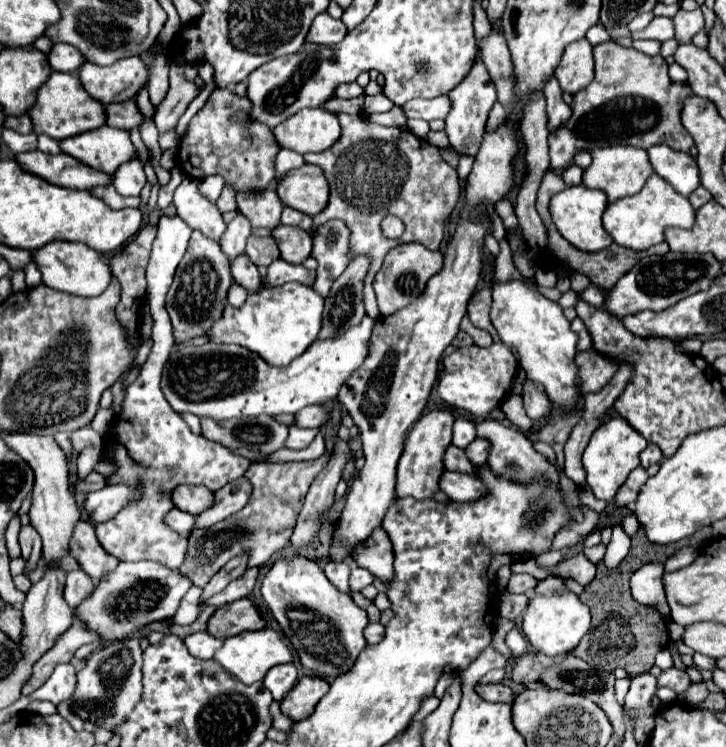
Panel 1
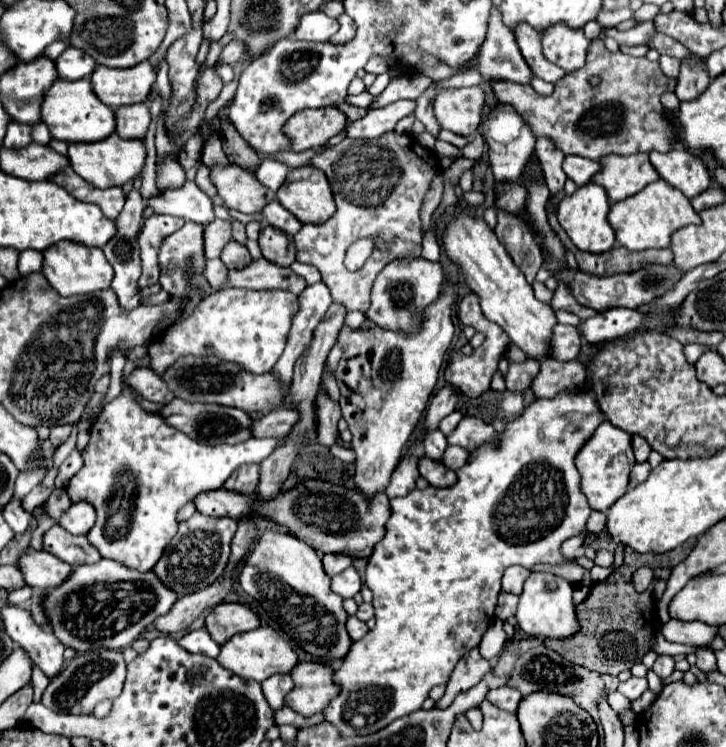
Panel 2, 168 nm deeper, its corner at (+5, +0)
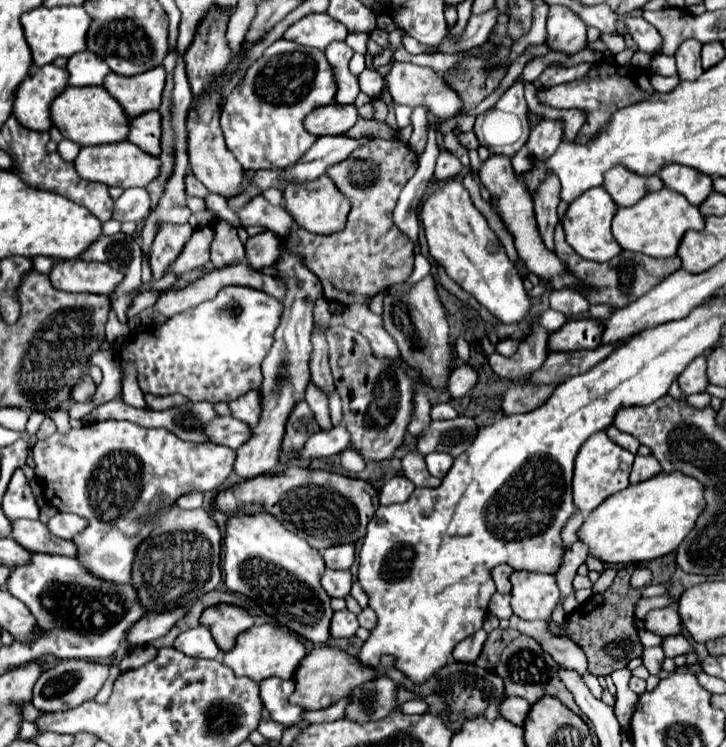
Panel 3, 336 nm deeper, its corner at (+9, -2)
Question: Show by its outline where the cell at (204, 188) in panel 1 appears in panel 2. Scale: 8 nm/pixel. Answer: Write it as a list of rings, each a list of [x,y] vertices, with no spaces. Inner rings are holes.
[[[213,132],[213,136],[209,136],[209,144],[205,144],[203,148],[203,164],[211,166],[217,162],[227,162],[227,156],[221,148],[221,137]]]

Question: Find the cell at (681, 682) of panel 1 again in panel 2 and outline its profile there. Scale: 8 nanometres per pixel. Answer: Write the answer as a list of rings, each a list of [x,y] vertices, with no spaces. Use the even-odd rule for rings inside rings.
[[[657,656],[657,660],[655,660],[655,664],[653,664],[651,670],[653,670],[659,678],[667,678],[667,676],[671,676],[671,672],[675,670],[673,666],[675,666],[675,660],[673,660],[671,656]]]

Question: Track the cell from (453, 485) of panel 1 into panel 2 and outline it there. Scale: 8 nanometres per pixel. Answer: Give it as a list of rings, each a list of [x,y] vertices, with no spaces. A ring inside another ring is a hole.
[[[423,456],[417,466],[419,466],[419,474],[435,488],[447,488],[457,480],[453,470],[447,470],[441,462],[431,462],[431,458],[427,456]]]

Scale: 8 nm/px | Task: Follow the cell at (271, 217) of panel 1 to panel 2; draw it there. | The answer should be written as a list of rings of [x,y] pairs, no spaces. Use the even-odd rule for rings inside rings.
[[[237,164],[213,166],[211,182],[215,184],[227,208],[245,214],[261,212],[263,206],[267,206],[275,198],[275,194],[269,188],[265,188],[251,172],[243,170]]]

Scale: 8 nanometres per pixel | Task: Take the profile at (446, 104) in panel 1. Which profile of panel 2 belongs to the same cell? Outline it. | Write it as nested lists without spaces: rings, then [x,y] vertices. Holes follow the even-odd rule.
[[[397,100],[393,104],[387,104],[383,108],[377,110],[369,110],[369,114],[357,122],[351,122],[347,126],[347,138],[379,138],[391,130],[395,130],[395,124],[407,116],[415,112],[415,100]]]

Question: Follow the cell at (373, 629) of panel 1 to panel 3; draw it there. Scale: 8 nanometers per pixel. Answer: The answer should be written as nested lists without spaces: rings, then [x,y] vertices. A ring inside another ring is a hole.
[[[341,610],[341,612],[333,614],[333,620],[331,620],[331,636],[333,638],[353,638],[357,628],[359,628],[359,622],[353,612]]]

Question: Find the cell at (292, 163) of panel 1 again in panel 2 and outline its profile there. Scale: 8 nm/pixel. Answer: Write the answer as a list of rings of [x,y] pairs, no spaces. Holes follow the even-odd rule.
[[[263,158],[263,164],[259,166],[259,170],[257,170],[255,176],[271,192],[277,192],[279,186],[285,182],[287,172],[289,172],[289,168],[285,164],[281,164],[281,162],[273,160],[273,158]]]

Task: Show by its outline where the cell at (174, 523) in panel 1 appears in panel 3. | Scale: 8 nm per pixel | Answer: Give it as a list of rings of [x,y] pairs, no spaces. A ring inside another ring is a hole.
[[[191,492],[191,496],[183,496],[183,500],[179,500],[179,508],[183,510],[195,510],[203,504],[203,494],[201,492]]]

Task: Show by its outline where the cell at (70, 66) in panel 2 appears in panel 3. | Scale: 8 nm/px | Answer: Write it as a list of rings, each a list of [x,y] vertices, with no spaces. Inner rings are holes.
[[[79,52],[69,58],[67,72],[71,86],[99,86],[111,70],[93,52]]]

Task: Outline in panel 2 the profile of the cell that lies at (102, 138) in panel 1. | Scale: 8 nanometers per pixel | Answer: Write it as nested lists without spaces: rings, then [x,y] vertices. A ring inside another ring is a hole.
[[[111,134],[109,138],[101,140],[101,142],[77,142],[77,144],[69,144],[69,154],[67,154],[71,168],[87,182],[91,182],[93,186],[99,188],[111,188],[111,186],[123,186],[129,180],[135,180],[143,166],[145,166],[145,158],[147,158],[147,150],[141,142],[137,140],[123,140],[117,134]]]

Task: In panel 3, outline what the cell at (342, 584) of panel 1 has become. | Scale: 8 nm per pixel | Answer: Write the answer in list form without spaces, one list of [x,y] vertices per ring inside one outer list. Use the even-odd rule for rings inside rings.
[[[345,544],[345,546],[333,546],[323,552],[325,566],[331,570],[349,570],[353,560],[355,560],[355,546]]]

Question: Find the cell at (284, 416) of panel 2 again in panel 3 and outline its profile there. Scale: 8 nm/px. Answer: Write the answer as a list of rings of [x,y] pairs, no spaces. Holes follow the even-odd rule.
[[[219,416],[219,420],[211,420],[211,424],[207,424],[207,436],[211,436],[211,442],[215,444],[239,448],[253,436],[253,432],[245,422],[233,416]]]

